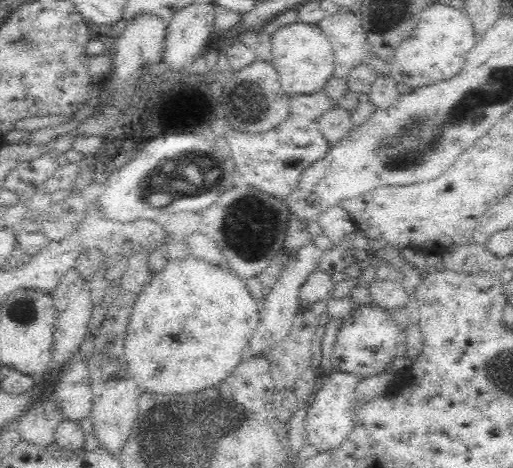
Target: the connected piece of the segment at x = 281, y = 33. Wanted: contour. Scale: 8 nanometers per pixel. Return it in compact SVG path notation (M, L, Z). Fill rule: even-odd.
M296 22L277 29L271 38L273 66L279 74L283 90L290 95L315 94L321 91L325 82L333 76L333 48L323 32L317 30L317 24Z

